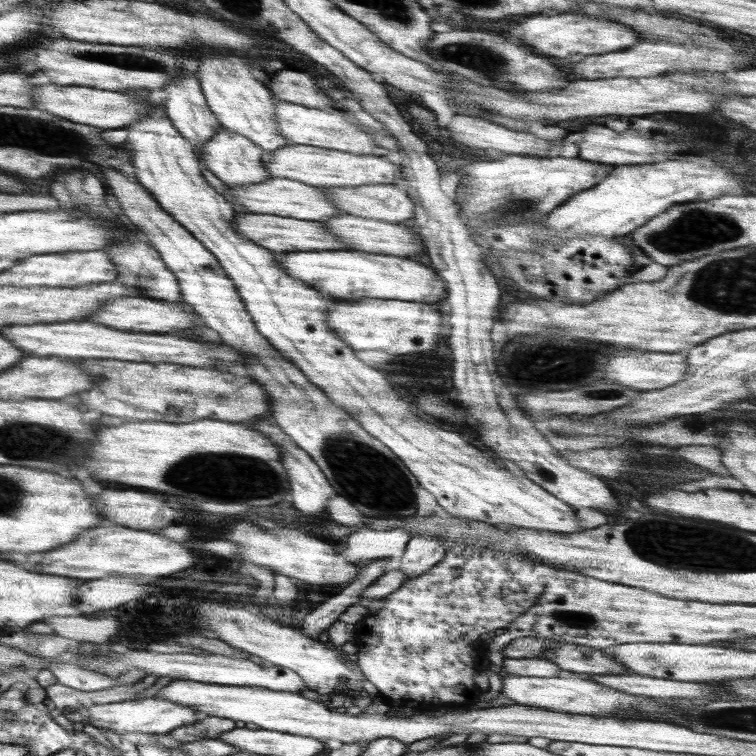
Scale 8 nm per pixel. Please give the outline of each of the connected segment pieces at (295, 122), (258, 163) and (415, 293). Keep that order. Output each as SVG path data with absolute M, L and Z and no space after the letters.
M277 100L274 109L276 109L276 119L278 119L278 131L280 131L280 135L288 139L289 144L310 145L328 150L351 152L357 155L374 154L372 152L376 148L374 138L352 120L348 120L348 116L344 112L308 108L280 100Z
M220 128L220 130L216 130L216 134L210 140L202 144L199 158L203 159L205 168L220 178L226 185L244 186L246 184L248 186L248 184L258 184L258 182L264 182L264 180L271 178L268 174L269 171L261 160L263 152L263 148L254 144L246 136Z
M290 252L280 258L284 270L320 292L344 300L384 298L384 300L420 300L438 302L446 296L446 281L432 268L400 256L382 256L370 252Z

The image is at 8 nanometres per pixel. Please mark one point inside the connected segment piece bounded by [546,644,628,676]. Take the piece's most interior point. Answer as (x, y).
(568, 657)

